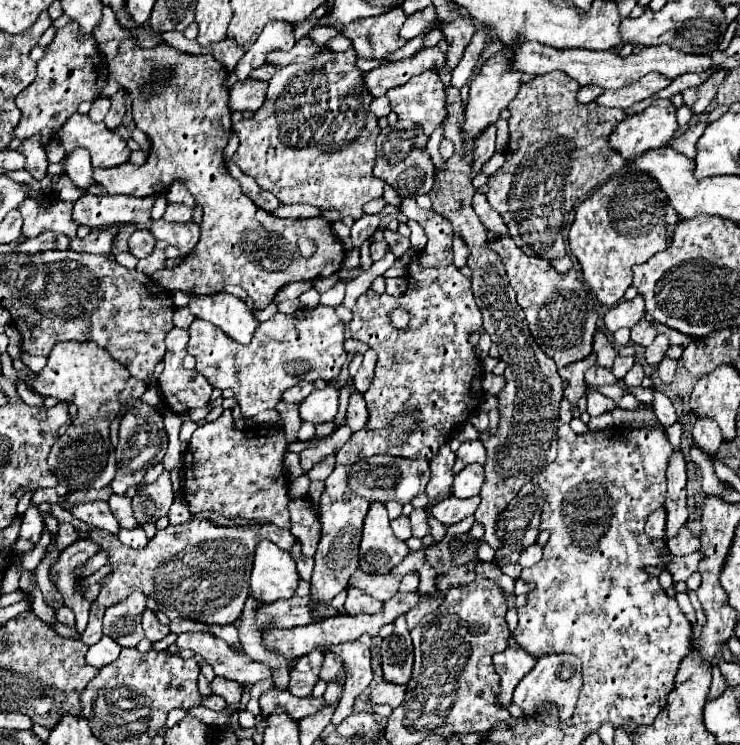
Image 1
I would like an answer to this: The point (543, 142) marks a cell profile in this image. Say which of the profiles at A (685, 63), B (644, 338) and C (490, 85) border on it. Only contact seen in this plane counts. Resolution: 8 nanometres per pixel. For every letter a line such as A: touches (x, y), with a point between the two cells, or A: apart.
A: touches (562, 73)
B: apart
C: touches (515, 95)

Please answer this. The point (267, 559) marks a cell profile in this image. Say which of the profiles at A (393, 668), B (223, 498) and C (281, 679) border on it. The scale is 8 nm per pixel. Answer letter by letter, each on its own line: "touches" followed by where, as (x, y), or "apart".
A: apart
B: apart
C: touches (257, 598)

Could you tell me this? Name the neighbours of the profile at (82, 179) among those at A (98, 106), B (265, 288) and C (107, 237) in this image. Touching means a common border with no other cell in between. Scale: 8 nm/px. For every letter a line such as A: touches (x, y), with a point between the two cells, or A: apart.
A: apart
B: touches (92, 175)
C: apart

